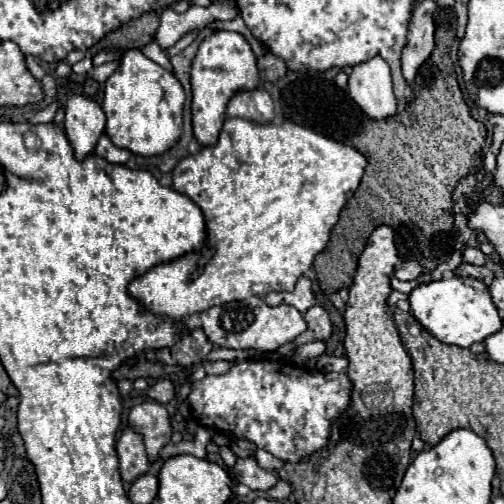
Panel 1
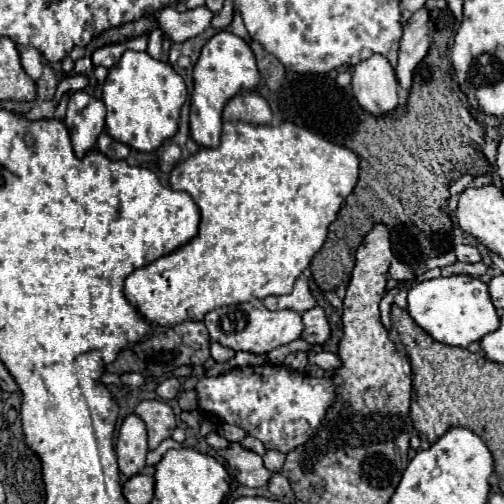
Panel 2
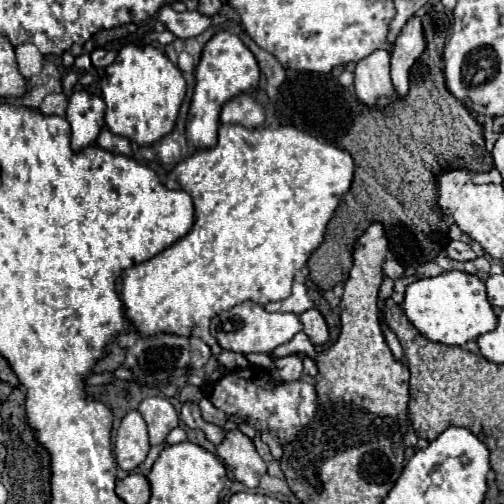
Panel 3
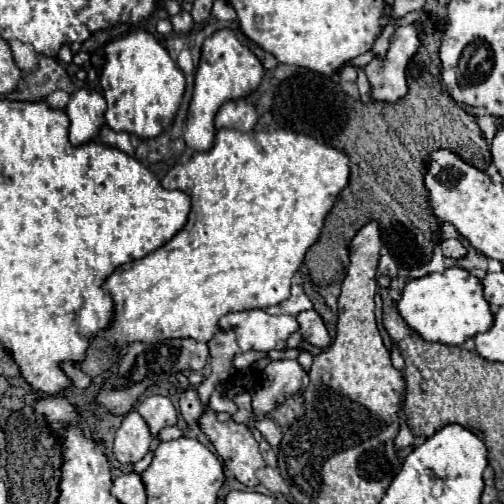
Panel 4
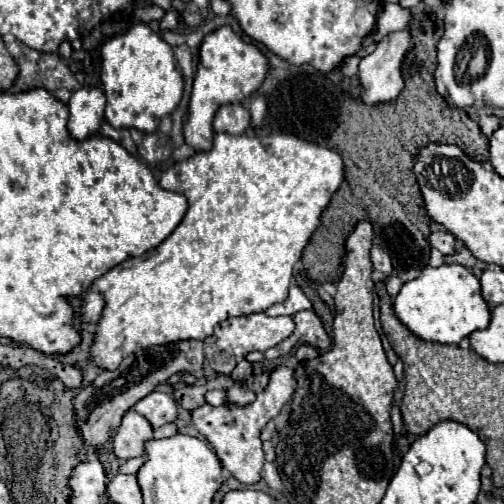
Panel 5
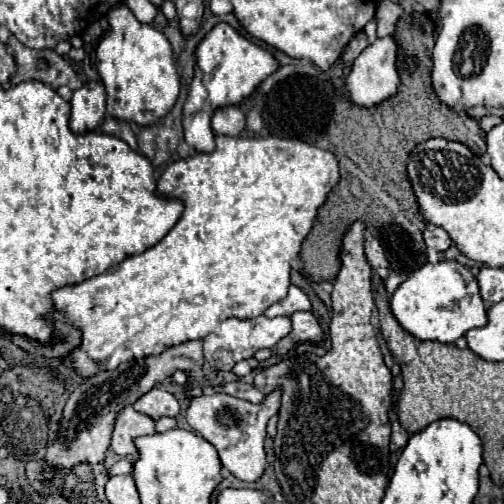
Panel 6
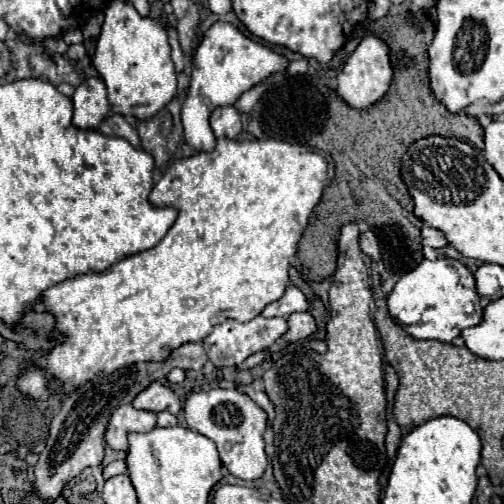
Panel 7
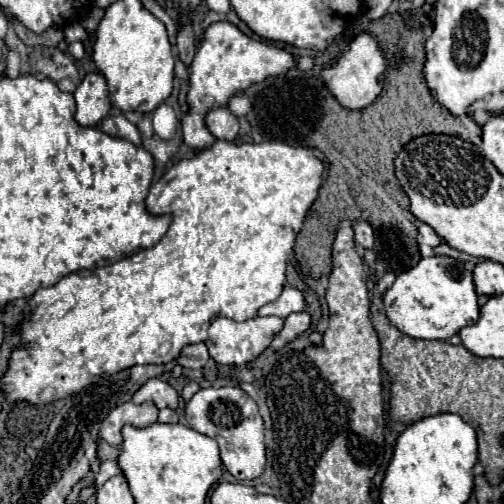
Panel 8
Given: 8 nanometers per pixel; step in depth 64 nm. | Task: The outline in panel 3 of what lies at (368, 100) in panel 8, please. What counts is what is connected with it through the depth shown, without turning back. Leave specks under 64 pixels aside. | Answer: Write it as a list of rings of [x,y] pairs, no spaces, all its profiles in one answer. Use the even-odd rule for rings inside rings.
[[[412,16],[394,42],[390,74],[392,74],[392,84],[396,88],[396,96],[402,98],[408,94],[410,68],[422,56],[424,50],[426,50],[426,38],[422,28],[422,18]]]

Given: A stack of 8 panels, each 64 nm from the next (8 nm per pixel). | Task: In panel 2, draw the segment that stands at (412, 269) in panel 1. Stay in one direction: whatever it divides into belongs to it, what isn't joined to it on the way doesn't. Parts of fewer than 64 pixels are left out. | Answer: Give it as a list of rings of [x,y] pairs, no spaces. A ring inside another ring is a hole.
[[[394,260],[390,266],[390,278],[394,280],[414,280],[414,270],[408,264],[402,264],[400,260]]]

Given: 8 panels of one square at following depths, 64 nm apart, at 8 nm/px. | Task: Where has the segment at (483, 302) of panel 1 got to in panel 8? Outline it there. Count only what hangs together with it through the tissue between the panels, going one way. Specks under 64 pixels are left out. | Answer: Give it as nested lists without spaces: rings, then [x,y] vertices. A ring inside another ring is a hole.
[[[448,256],[422,258],[414,268],[396,278],[394,286],[384,294],[384,300],[388,320],[410,338],[448,340],[458,334],[460,328],[476,324],[480,316],[472,272]]]

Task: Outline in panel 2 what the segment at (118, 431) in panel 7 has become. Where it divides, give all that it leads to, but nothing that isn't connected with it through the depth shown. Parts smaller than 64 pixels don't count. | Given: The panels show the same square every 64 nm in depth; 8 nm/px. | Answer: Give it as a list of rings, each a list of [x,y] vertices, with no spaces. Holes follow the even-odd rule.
[[[130,414],[124,420],[116,440],[116,454],[118,454],[120,472],[126,478],[132,478],[146,466],[146,454],[148,454],[146,426],[138,416]]]

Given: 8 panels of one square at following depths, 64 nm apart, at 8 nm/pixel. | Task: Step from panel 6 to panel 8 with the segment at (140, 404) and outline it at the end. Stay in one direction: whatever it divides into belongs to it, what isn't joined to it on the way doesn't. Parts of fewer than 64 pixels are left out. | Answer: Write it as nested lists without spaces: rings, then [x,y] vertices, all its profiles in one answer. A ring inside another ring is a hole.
[[[152,378],[152,380],[148,380],[148,382],[134,394],[132,402],[134,402],[134,404],[152,402],[152,404],[156,404],[158,410],[162,410],[162,408],[172,408],[172,410],[176,410],[176,408],[178,408],[178,394],[176,394],[176,390],[174,390],[170,384],[166,384],[164,380]]]

